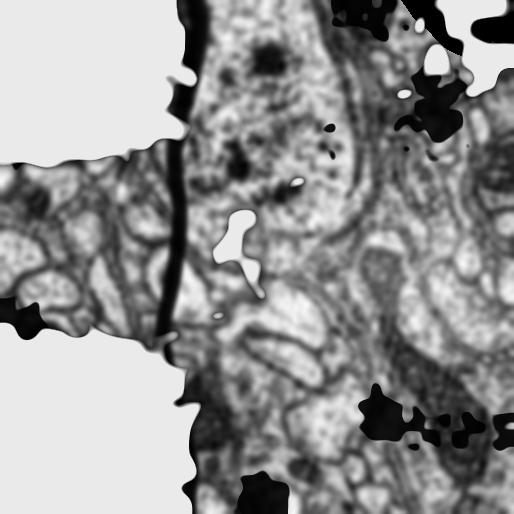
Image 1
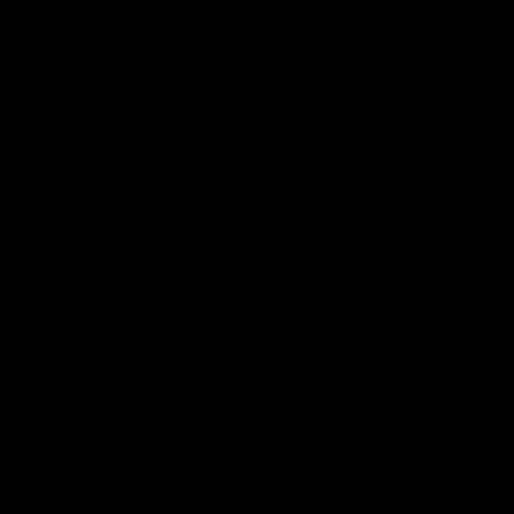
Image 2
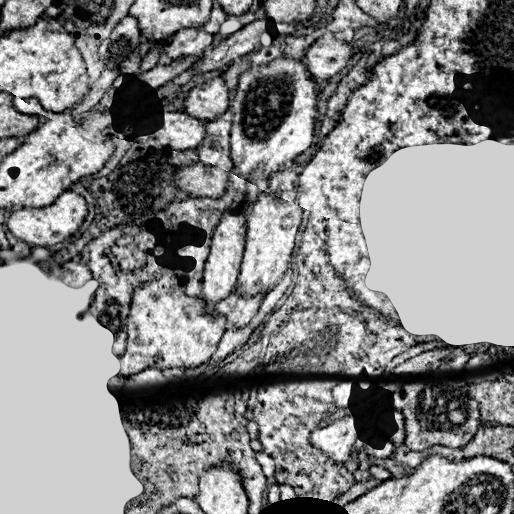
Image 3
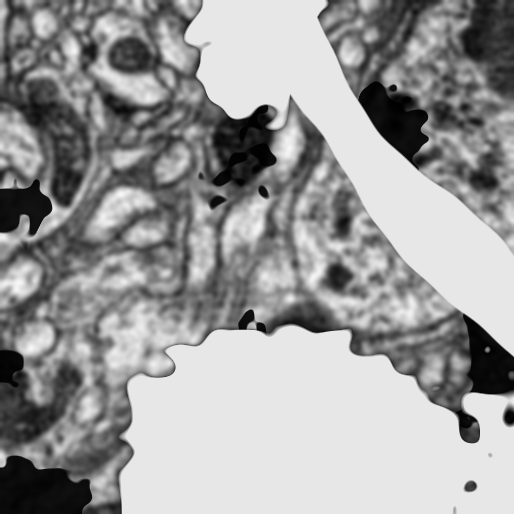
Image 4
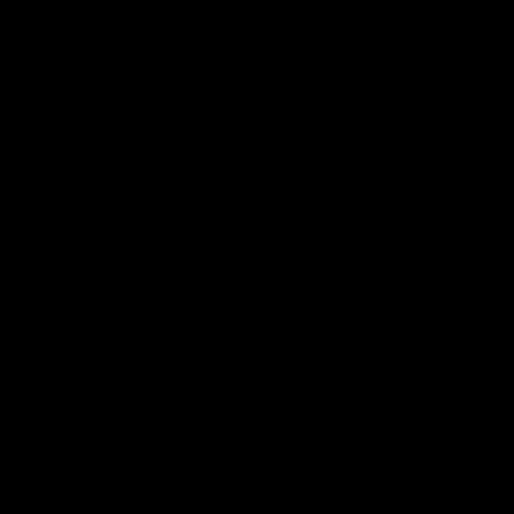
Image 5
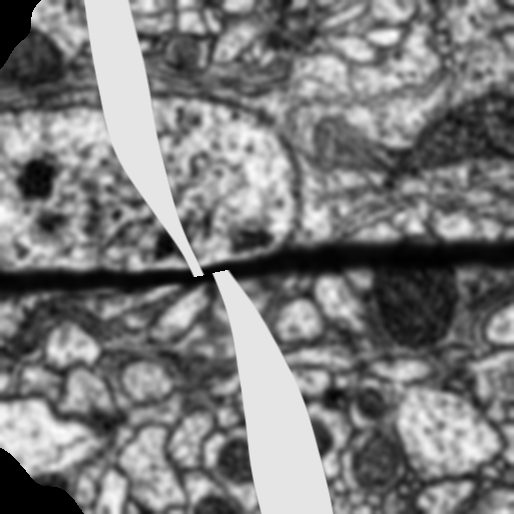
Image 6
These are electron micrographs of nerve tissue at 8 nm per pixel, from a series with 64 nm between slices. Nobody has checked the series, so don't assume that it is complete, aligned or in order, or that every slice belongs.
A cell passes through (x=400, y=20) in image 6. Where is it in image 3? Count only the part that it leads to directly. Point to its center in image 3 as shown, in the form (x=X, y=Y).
(x=336, y=441)

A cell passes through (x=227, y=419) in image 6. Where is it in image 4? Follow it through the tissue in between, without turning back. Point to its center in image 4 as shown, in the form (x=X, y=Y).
(x=164, y=73)

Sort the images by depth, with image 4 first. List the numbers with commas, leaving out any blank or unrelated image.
4, 3, 1, 6

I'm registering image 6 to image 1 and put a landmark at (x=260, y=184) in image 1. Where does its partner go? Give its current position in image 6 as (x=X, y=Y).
(x=190, y=199)

